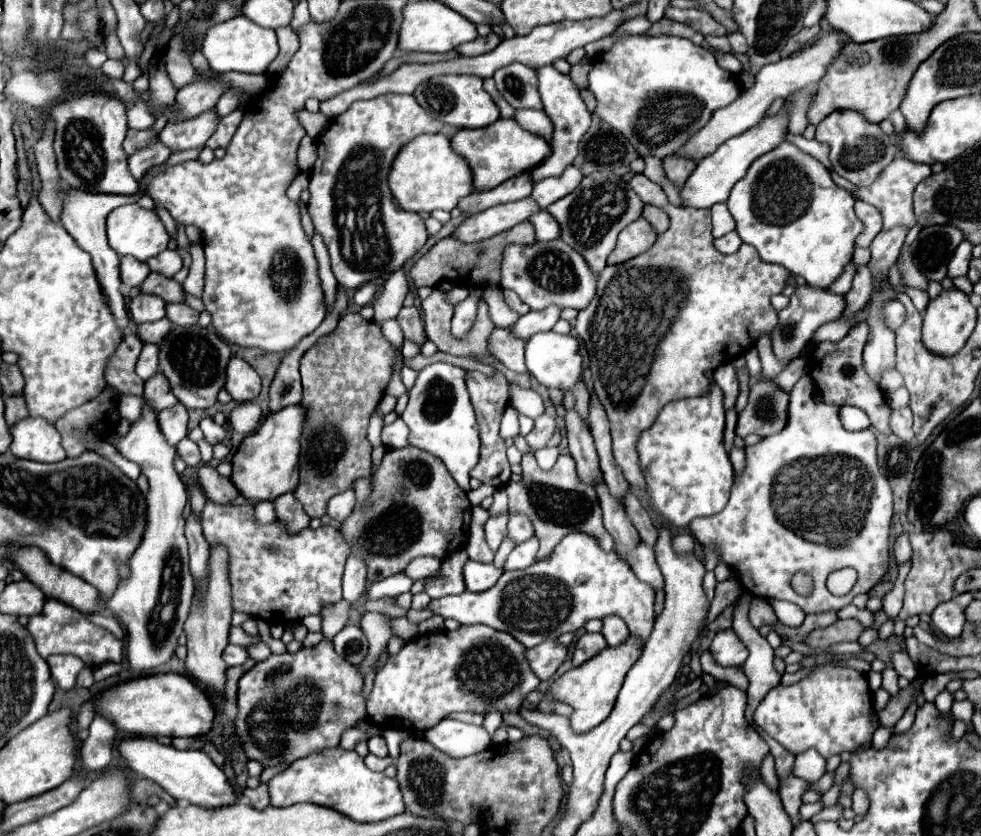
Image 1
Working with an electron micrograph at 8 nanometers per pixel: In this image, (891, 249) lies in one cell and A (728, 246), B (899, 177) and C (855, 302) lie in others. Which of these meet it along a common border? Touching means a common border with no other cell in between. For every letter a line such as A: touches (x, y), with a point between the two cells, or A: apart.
A: apart
B: touches (895, 227)
C: touches (870, 271)

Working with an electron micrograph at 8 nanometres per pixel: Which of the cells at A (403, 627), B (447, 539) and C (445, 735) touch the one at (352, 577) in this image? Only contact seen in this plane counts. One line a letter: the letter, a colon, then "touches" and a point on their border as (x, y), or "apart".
A: apart
B: touches (364, 563)
C: apart

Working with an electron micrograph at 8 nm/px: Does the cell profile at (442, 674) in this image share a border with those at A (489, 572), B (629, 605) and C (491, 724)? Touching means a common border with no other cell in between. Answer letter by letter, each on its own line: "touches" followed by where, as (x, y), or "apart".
A: apart
B: touches (497, 630)
C: touches (494, 709)

